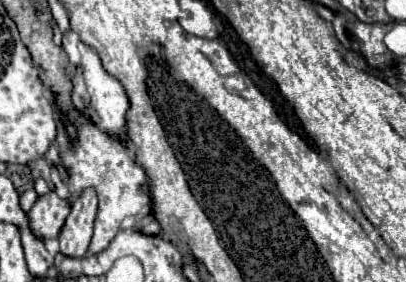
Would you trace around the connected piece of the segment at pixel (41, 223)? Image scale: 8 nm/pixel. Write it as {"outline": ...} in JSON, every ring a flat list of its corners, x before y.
{"outline":[[51,189,49,193,41,195,29,211,31,229,35,231,35,235,39,235,39,239,53,239,59,235,69,211,71,201,59,197,57,191]]}

